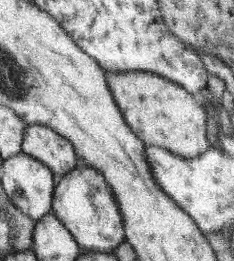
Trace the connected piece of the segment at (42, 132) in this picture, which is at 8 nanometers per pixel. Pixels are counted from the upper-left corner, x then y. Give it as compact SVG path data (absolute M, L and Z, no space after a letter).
M42 124L28 125L23 151L48 165L55 174L56 184L82 164L72 141Z

